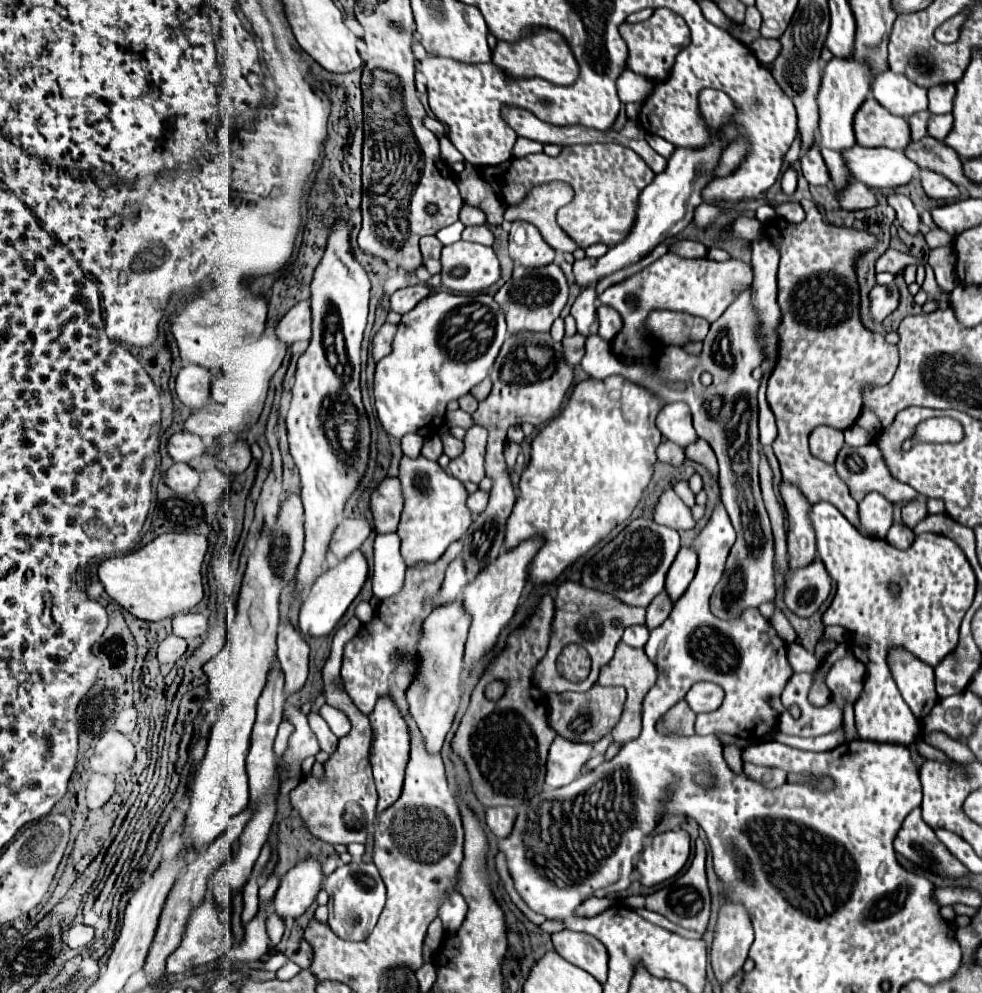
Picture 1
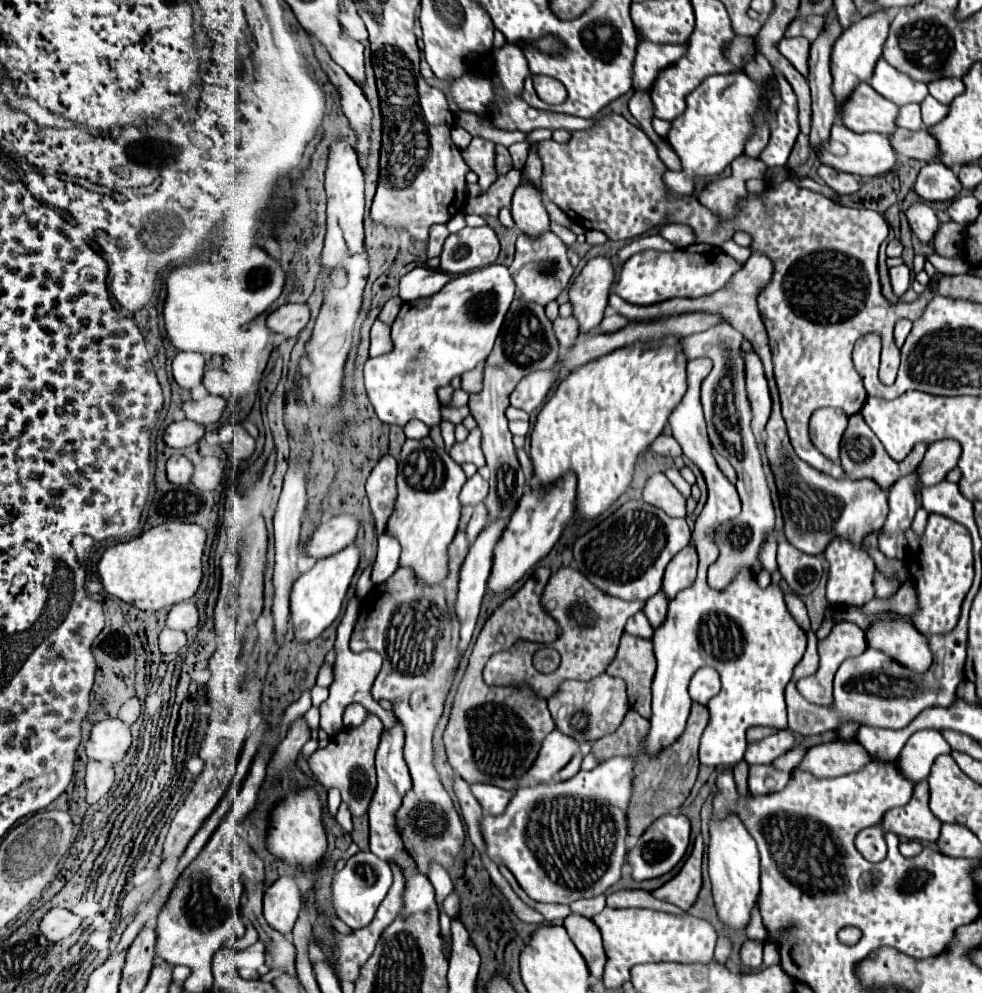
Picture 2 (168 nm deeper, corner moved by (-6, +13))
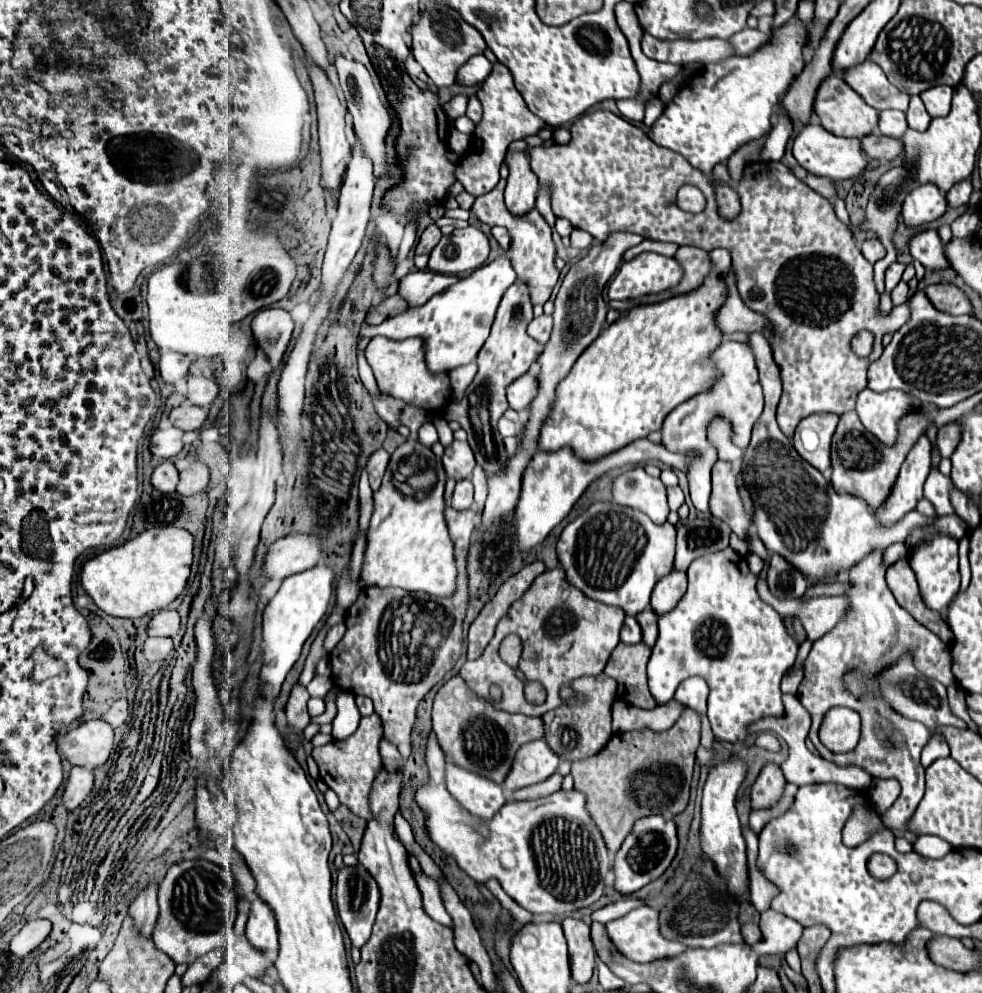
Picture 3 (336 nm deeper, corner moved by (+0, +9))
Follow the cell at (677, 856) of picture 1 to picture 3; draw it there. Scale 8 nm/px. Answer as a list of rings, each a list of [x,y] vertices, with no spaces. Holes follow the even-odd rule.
[[[650,815],[640,821],[636,821],[632,833],[624,839],[624,845],[616,853],[614,859],[614,873],[616,873],[616,891],[622,895],[630,895],[650,881],[658,879],[672,863],[678,849],[678,837],[676,837],[676,825],[670,819],[664,819],[662,815]]]

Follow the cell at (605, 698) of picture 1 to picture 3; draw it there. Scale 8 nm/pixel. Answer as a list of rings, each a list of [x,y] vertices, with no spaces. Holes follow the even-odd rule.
[[[604,673],[596,677],[580,677],[580,679],[566,683],[560,689],[560,697],[564,703],[558,709],[552,709],[542,715],[542,721],[546,727],[544,739],[548,741],[550,749],[556,751],[556,755],[560,755],[566,761],[586,759],[598,753],[612,737],[610,723],[612,723],[612,703],[616,701],[616,681],[612,681],[612,677]],[[578,695],[584,697],[584,703],[570,707],[568,701]]]

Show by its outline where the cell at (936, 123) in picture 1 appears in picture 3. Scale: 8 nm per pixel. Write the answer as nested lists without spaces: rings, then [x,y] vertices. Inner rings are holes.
[[[918,95],[910,97],[910,107],[906,111],[906,121],[908,121],[908,127],[910,129],[916,129],[916,131],[926,131],[932,117],[928,115],[922,99]]]

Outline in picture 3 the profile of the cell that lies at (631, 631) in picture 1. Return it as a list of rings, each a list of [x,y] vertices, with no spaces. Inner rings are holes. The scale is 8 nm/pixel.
[[[626,617],[624,625],[622,625],[622,631],[620,631],[620,641],[622,643],[640,643],[642,641],[642,629],[636,621],[636,617]]]

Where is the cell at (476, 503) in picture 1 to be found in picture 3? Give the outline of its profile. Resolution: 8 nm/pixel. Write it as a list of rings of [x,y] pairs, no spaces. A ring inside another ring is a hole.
[[[462,479],[456,483],[454,495],[452,495],[452,507],[454,509],[470,509],[472,505],[472,495],[474,495],[474,485],[470,479]]]

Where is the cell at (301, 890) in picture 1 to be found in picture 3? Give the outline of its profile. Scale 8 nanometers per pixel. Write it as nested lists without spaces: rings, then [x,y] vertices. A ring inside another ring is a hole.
[[[260,897],[250,903],[246,937],[256,949],[262,949],[266,955],[272,957],[278,953],[278,923],[270,905]]]

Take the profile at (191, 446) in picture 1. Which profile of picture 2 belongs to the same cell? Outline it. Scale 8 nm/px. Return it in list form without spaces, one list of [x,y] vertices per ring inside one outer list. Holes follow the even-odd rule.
[[[178,421],[178,423],[170,423],[164,431],[164,443],[172,449],[184,449],[190,447],[194,443],[198,443],[204,435],[204,427],[194,423],[194,421]]]

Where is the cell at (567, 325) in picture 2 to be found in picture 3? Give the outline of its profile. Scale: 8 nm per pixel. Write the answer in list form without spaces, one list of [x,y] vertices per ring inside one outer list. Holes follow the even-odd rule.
[[[550,315],[534,317],[534,321],[528,325],[528,335],[534,337],[536,341],[540,341],[542,345],[548,343],[550,333],[552,333],[552,317]]]

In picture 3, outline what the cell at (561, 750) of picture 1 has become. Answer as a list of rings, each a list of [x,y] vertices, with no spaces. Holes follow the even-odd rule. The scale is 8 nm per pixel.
[[[546,739],[530,741],[528,745],[522,745],[516,753],[516,761],[504,781],[504,787],[508,791],[516,791],[526,785],[540,783],[548,779],[552,773],[556,773],[558,763],[560,757],[548,747]]]

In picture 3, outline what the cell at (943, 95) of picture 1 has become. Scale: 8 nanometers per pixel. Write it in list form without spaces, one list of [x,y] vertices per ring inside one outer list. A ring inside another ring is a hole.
[[[938,85],[938,87],[932,87],[924,93],[920,93],[924,105],[926,105],[926,111],[932,115],[932,117],[946,117],[948,111],[950,111],[950,101],[952,101],[952,87],[948,85]]]

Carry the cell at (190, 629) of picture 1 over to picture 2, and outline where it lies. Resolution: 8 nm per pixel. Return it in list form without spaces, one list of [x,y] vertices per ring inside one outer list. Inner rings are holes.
[[[182,601],[176,603],[168,617],[166,617],[166,627],[170,629],[178,629],[178,631],[190,631],[192,627],[198,625],[198,609],[194,603],[190,601]]]

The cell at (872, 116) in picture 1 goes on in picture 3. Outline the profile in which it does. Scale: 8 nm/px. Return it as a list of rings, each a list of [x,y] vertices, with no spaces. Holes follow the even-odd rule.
[[[830,75],[822,81],[816,93],[814,113],[820,117],[822,127],[828,129],[830,133],[840,135],[840,137],[856,137],[856,139],[862,139],[874,133],[878,127],[878,117],[880,117],[878,109],[870,107],[842,77],[836,77],[836,75]]]

